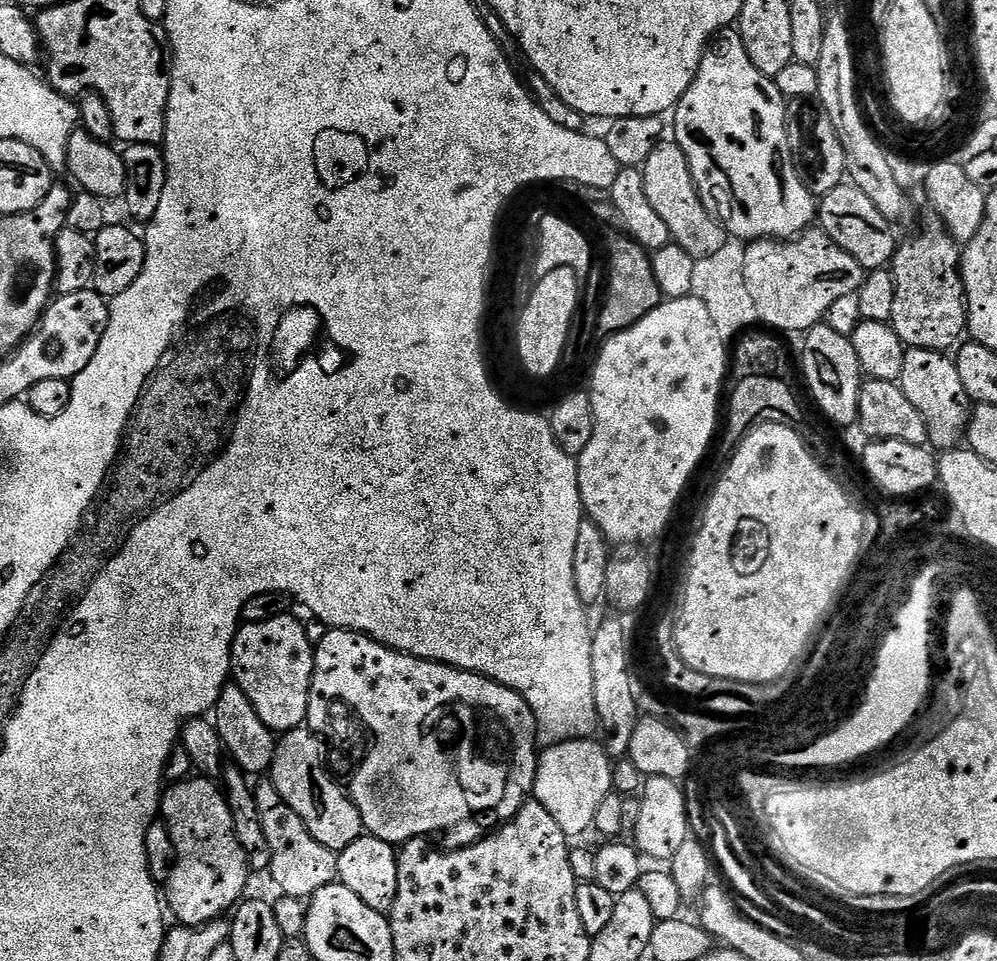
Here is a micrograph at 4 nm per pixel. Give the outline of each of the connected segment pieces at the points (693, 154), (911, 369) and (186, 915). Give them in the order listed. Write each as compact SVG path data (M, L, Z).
M735 27L724 28L709 40L707 48L704 49L702 62L698 66L698 74L694 74L694 82L690 82L690 90L686 90L686 94L682 94L682 98L676 103L675 116L676 133L674 133L674 139L682 150L682 154L686 154L686 162L690 162L690 174L694 178L698 194L702 198L705 208L720 221L729 237L740 242L766 239L791 240L799 236L801 232L809 231L813 227L818 216L818 200L802 182L800 172L797 170L795 162L792 161L792 151L788 141L788 104L784 95L778 90L775 79L762 74L762 70L758 70L758 66L754 66L754 62L750 62L750 54L746 54L746 46Z
M908 348L902 362L899 381L902 394L922 414L928 431L928 444L936 450L952 450L965 439L970 419L970 401L966 386L958 375L958 366L951 355L925 348Z
M212 778L173 783L163 793L160 812L176 851L174 874L166 881L166 908L176 915L175 923L197 928L231 913L245 895L250 869L242 846L238 846L234 818L230 818L230 806L221 785Z

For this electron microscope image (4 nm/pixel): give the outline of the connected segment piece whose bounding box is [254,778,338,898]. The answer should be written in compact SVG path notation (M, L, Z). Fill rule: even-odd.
M271 779L261 780L264 781L260 785L257 783L254 791L258 802L258 818L262 818L262 830L266 834L266 843L270 845L270 866L268 867L270 877L272 876L273 882L280 887L279 891L283 895L311 898L318 890L322 890L322 886L337 883L337 853L326 850L326 846L322 846L322 842L316 841L314 834L310 834L310 830L306 830L306 822L302 822L302 818L298 818L298 814L294 814L294 810L290 810L290 806L286 806L282 794L278 794Z

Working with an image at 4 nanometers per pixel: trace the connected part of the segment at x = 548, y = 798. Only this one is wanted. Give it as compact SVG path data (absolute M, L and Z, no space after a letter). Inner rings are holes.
M591 737L567 740L545 749L537 759L533 797L550 811L569 838L593 827L599 806L613 791L611 757L595 740Z

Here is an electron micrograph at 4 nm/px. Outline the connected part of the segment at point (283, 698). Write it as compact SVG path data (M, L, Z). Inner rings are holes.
M289 614L266 618L266 622L241 623L232 643L231 679L250 698L250 706L258 710L258 718L266 722L274 734L301 727L308 718L308 699L314 670L313 637L308 637L304 624Z

